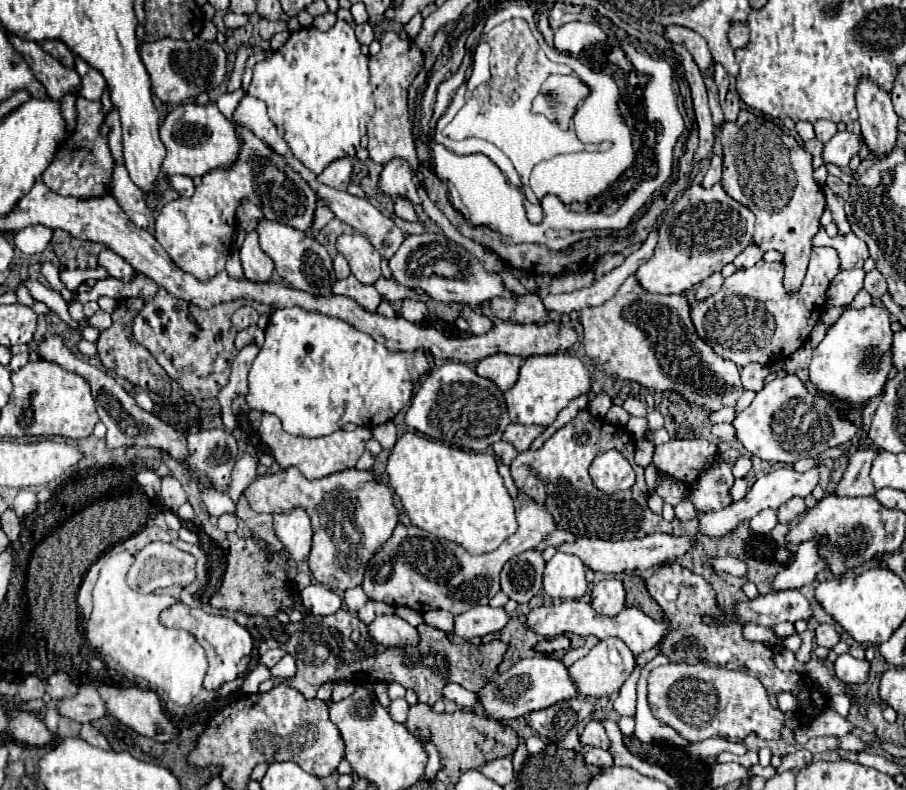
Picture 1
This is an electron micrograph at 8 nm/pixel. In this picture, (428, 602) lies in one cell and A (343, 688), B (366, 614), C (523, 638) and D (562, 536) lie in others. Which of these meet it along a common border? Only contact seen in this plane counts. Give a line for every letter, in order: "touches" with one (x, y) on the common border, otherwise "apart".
A: apart
B: touches (383, 602)
C: apart
D: touches (546, 537)

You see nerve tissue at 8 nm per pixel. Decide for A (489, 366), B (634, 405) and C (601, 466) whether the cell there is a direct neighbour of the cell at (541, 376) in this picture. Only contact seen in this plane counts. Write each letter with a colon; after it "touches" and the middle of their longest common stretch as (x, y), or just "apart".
A: touches (518, 376)
B: apart
C: apart

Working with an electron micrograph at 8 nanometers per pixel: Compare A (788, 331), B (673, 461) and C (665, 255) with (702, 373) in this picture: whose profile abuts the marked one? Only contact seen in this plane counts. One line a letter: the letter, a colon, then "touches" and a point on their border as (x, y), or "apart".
A: touches (706, 341)
B: apart
C: touches (653, 292)

